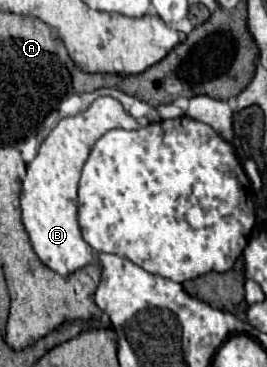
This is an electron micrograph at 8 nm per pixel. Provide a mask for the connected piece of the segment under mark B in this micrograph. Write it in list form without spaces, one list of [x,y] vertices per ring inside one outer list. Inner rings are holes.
[[[110,96],[96,98],[88,110],[62,118],[58,126],[42,142],[38,156],[28,164],[28,174],[22,181],[20,193],[21,220],[30,236],[32,248],[38,258],[54,272],[68,276],[78,268],[92,262],[92,248],[82,240],[78,226],[78,180],[84,162],[96,140],[114,128],[136,130],[146,126],[148,120],[132,118],[118,100]]]

